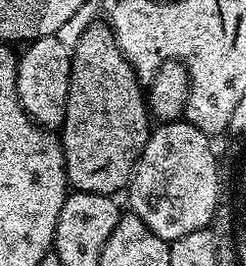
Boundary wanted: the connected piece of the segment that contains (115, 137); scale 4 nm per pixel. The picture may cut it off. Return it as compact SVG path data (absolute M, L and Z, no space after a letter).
M95 22L89 25L82 38L78 38L78 42L71 49L71 56L69 96L65 104L62 131L58 136L64 150L64 169L69 185L77 192L93 192L103 196L123 193L132 179L132 171L136 169L138 158L148 141L150 113L145 89L132 71L130 62L122 54L107 23Z

